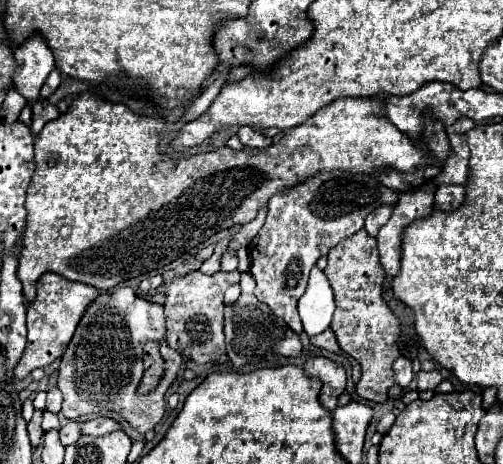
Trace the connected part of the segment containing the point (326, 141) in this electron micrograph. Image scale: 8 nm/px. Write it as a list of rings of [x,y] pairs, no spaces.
[[[81,96],[81,98],[73,100],[69,110],[65,114],[61,114],[59,118],[47,122],[43,126],[43,130],[39,132],[39,138],[35,140],[35,162],[37,162],[37,168],[35,168],[31,184],[27,188],[25,208],[27,208],[27,218],[29,220],[27,220],[27,230],[25,230],[25,238],[23,238],[25,246],[21,250],[21,260],[19,260],[19,280],[23,282],[23,296],[25,296],[25,300],[27,302],[33,300],[33,296],[35,296],[35,282],[47,272],[57,272],[59,276],[65,276],[65,278],[71,278],[71,280],[95,286],[99,290],[109,290],[109,288],[115,288],[117,284],[121,284],[121,282],[125,282],[129,278],[137,278],[141,274],[153,272],[153,270],[161,268],[163,264],[169,264],[169,262],[177,260],[179,256],[183,256],[185,252],[195,248],[197,244],[203,244],[207,238],[211,238],[219,230],[231,228],[235,224],[251,222],[257,216],[257,210],[261,206],[265,206],[275,192],[281,192],[283,188],[295,186],[301,180],[305,180],[305,176],[313,176],[319,170],[341,168],[341,170],[349,170],[349,172],[373,174],[373,172],[377,172],[381,168],[395,168],[395,170],[401,170],[401,172],[413,172],[417,168],[417,164],[433,162],[419,148],[415,148],[411,144],[407,134],[399,132],[387,120],[385,110],[383,110],[385,106],[381,106],[381,102],[383,102],[381,98],[339,98],[333,104],[321,108],[317,114],[313,114],[301,126],[295,126],[295,128],[287,130],[285,136],[277,144],[271,144],[265,150],[243,148],[241,152],[235,152],[229,146],[223,146],[223,148],[207,152],[207,154],[195,154],[195,156],[189,156],[189,158],[181,158],[181,162],[179,162],[179,160],[173,160],[167,154],[159,154],[159,150],[157,150],[159,140],[161,140],[161,132],[165,128],[165,120],[163,118],[139,116],[139,114],[133,114],[131,110],[127,110],[125,106],[117,106],[117,104],[107,102],[103,98],[97,98],[97,96]]]

